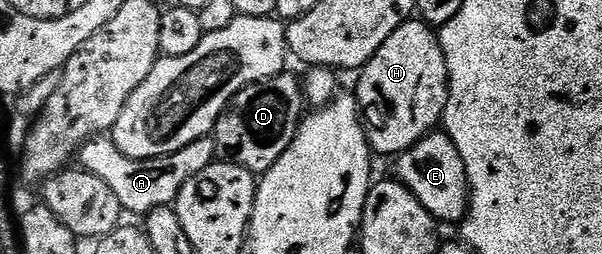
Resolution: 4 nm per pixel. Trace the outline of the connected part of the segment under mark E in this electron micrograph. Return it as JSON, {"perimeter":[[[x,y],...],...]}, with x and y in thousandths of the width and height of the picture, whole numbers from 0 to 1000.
{"perimeter":[[[716,520],[656,626],[656,697],[698,791],[718,854],[733,878],[762,882],[777,827],[777,697],[774,646],[761,614],[761,583],[736,520]]]}

